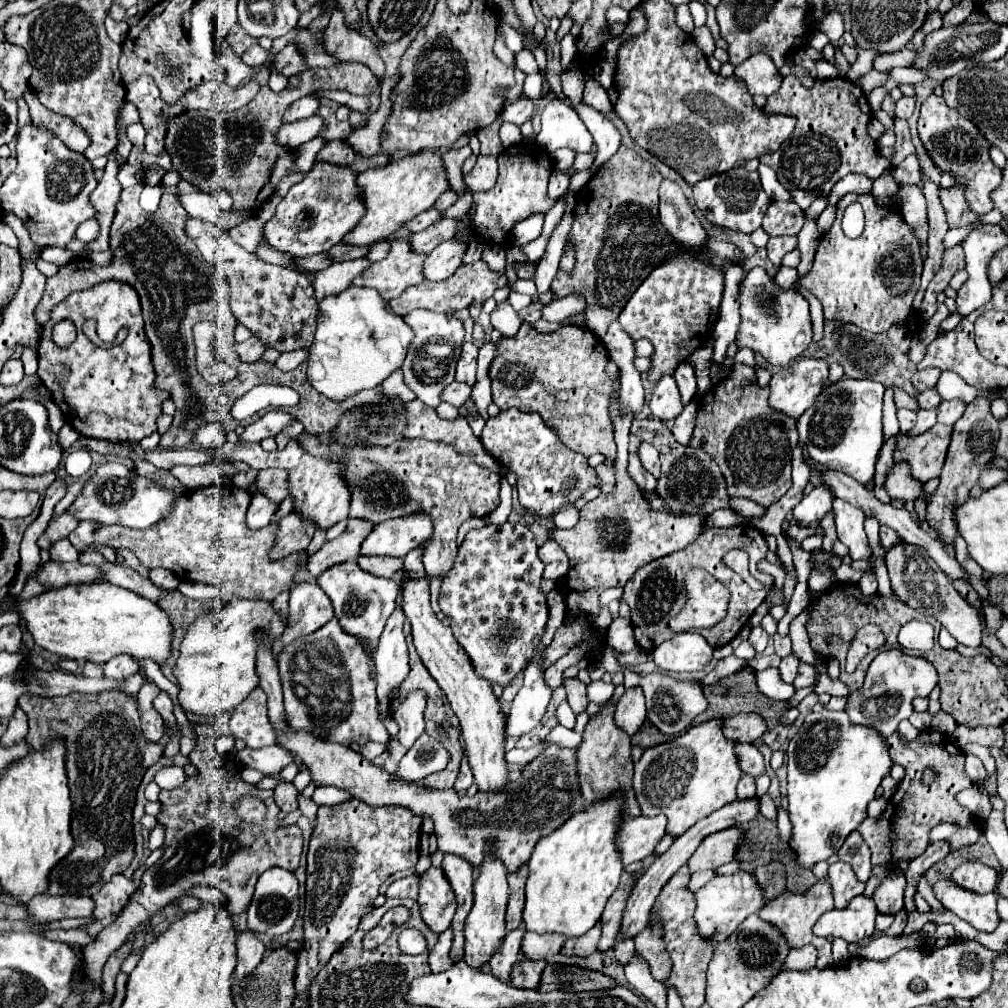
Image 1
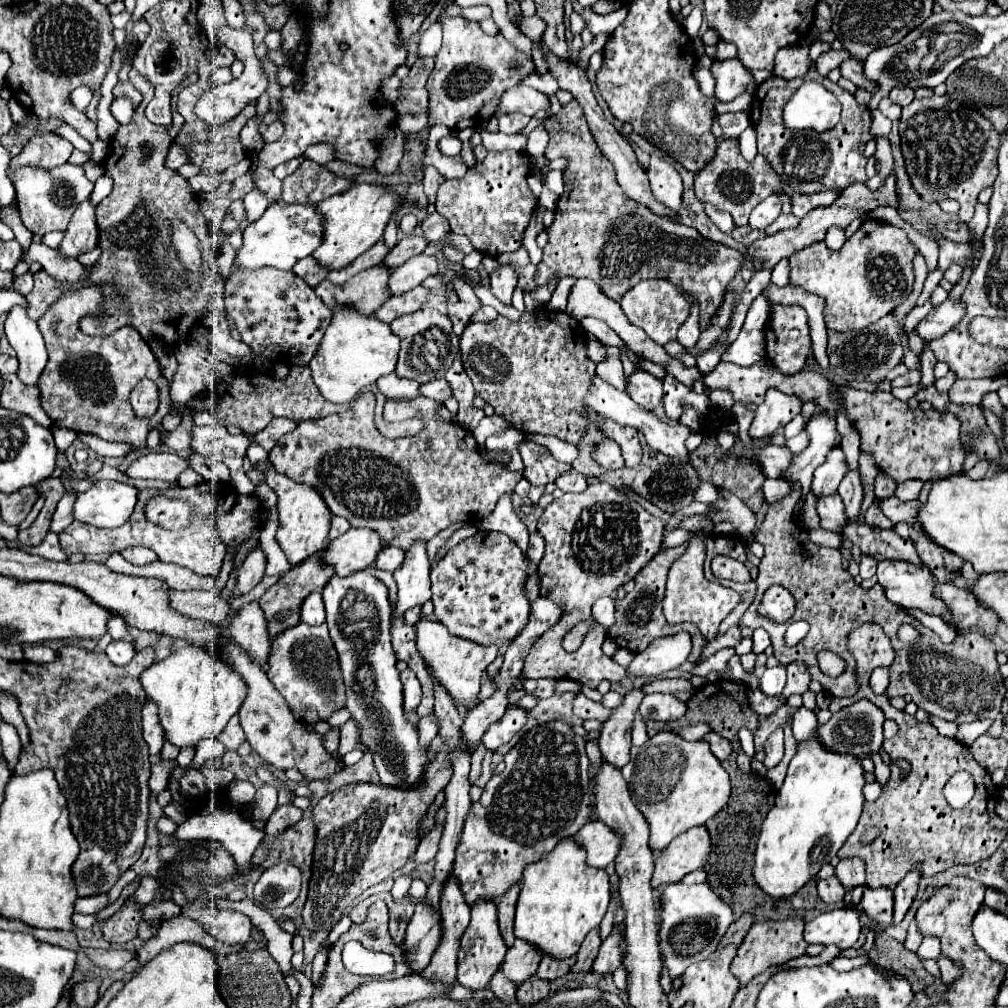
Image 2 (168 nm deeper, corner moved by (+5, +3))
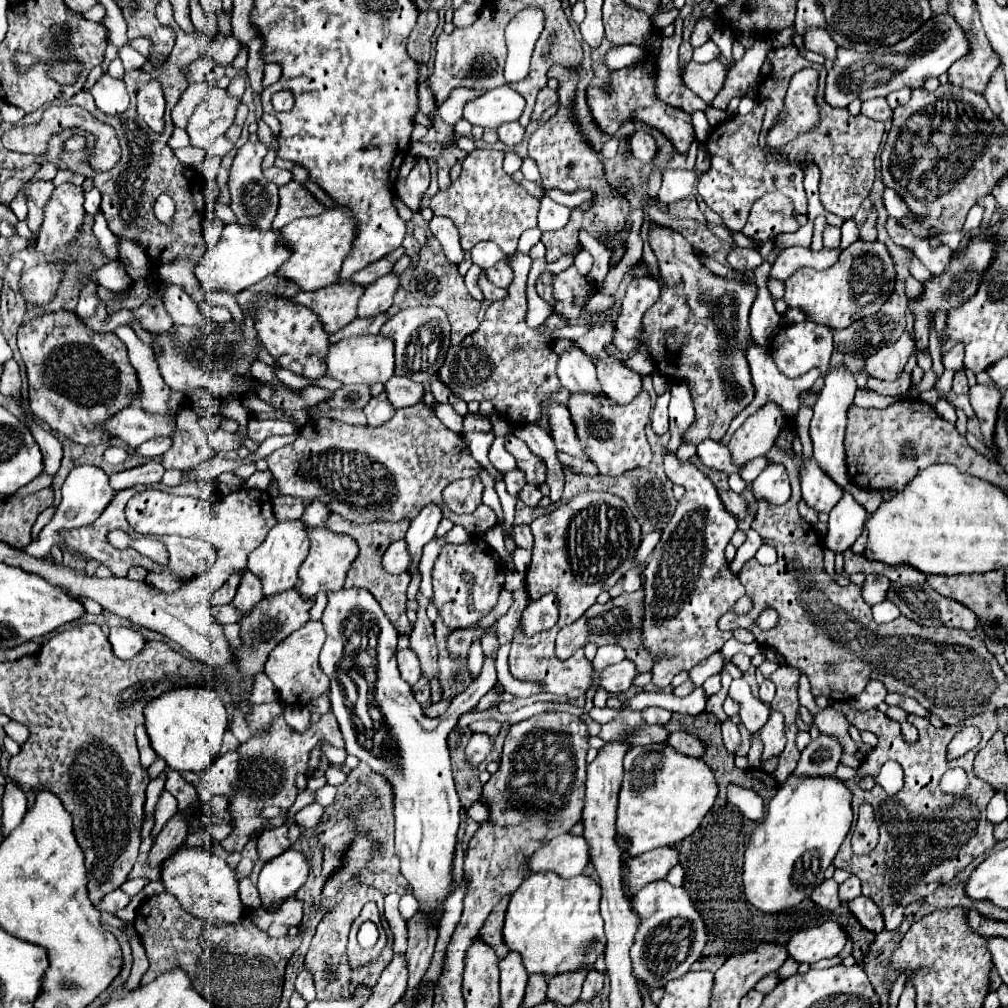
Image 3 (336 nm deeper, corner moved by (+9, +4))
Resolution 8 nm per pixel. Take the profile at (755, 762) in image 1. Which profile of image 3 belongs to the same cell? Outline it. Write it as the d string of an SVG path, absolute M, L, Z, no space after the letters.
M677 731L677 733L671 733L669 739L667 739L669 745L673 745L675 749L679 749L681 753L687 753L687 755L695 755L695 757L703 757L707 747L703 745L703 741L691 733L685 733L685 731Z

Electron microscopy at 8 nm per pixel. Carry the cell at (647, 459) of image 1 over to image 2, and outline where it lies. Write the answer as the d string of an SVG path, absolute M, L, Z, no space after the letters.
M597 416L595 426L607 438L611 438L611 440L615 440L619 444L627 468L635 468L641 462L641 444L639 444L635 428L631 428L631 426L619 426L619 424L603 418L603 416Z

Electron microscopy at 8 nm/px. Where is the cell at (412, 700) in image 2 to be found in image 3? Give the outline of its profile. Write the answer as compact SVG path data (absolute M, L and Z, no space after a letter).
M403 649L397 653L397 665L401 671L401 677L413 687L421 679L421 669L419 669L419 659L411 649Z

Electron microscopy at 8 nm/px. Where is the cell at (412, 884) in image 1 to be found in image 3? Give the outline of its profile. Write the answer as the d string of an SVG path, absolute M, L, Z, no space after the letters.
M355 885L329 913L325 913L325 917L321 919L321 923L317 925L317 933L311 941L311 947L309 947L309 953L305 955L305 969L309 969L313 973L313 979L315 979L315 987L317 987L317 999L321 1001L331 1001L331 999L339 999L339 997L349 997L355 989L355 985L359 981L367 981L367 985L375 985L381 971L387 967L387 963L391 961L393 957L393 937L389 938L386 947L381 953L381 957L363 967L363 969L357 969L357 971L351 971L349 965L347 965L347 935L349 935L349 927L351 923L355 921L355 917L361 913L363 905L367 901L375 901L377 905L383 907L383 893L379 893L377 889L373 887L365 887L365 885Z

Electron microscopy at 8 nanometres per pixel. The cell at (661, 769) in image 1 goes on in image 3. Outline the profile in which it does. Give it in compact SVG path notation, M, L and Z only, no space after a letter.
M663 743L631 747L625 755L625 777L617 809L617 833L629 839L627 855L635 857L689 837L709 813L715 799L715 773L703 759L679 753Z

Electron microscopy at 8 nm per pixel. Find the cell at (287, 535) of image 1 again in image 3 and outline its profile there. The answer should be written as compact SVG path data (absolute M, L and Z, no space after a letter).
M243 571L239 573L233 573L213 595L211 595L211 605L225 605L225 603L231 603L237 589L239 589L239 581L243 579Z

